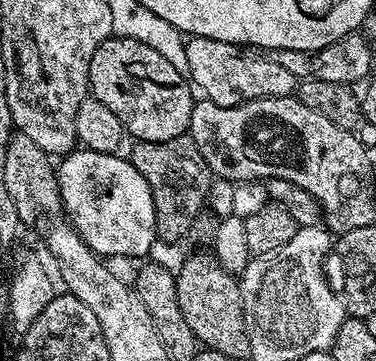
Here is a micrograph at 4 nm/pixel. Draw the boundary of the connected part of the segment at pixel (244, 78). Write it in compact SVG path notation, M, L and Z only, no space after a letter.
M195 35L186 39L186 56L188 57L188 79L191 84L205 98L211 99L221 107L235 107L237 103L247 103L249 99L267 99L268 97L293 96L296 91L296 80L284 65L276 65L276 61L267 61L261 53L255 53L245 46L237 43L225 43L209 39L203 35Z

